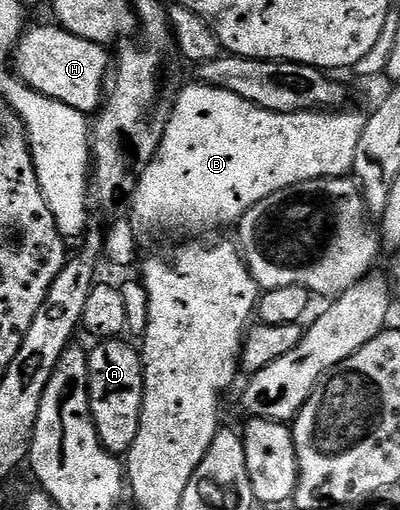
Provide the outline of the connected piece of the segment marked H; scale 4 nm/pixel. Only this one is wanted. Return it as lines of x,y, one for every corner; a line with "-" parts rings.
52,22
31,28
19,37
16,44
16,75
34,90
38,90
38,94
46,94
46,98
66,102
66,106
74,106
74,110
85,114
95,113
101,107
106,81
110,76
109,49
103,44
95,44
93,40
78,38

